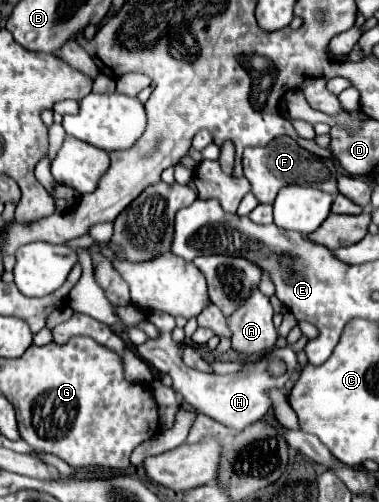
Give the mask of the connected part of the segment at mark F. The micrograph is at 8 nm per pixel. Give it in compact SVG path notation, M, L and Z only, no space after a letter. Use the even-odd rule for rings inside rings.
M277 136L267 146L261 148L245 148L243 152L243 174L251 182L251 192L259 202L273 204L277 192L283 186L299 184L299 186L317 186L327 194L337 194L337 162L333 158L317 158L305 148L301 148L289 136Z

